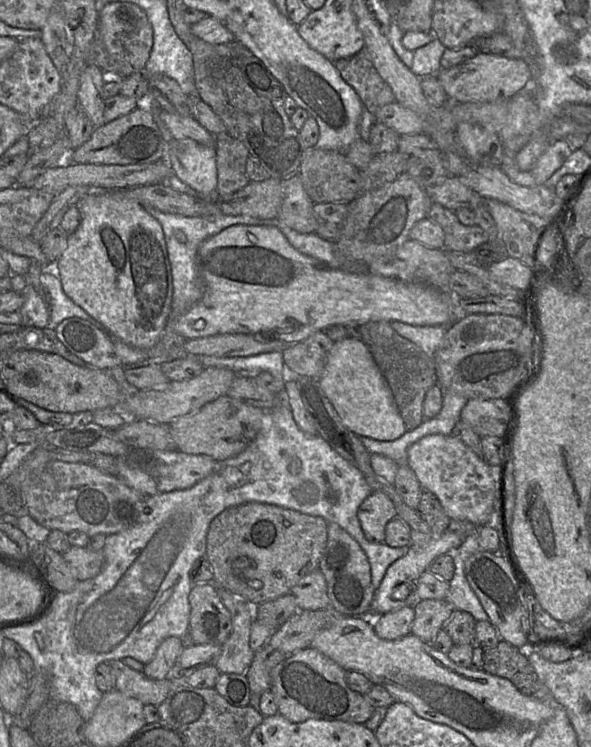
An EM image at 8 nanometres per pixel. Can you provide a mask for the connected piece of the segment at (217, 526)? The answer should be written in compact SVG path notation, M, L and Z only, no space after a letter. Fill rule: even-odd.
M258 502L226 509L212 520L207 534L206 558L213 572L212 583L252 606L285 596L305 576L319 569L327 545L328 525L321 517Z

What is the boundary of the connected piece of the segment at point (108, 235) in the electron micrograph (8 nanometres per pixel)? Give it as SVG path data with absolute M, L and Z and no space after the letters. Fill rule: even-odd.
M119 191L86 194L76 207L80 224L68 235L66 248L56 261L64 293L125 344L139 349L152 348L162 338L173 299L171 269L161 225L141 204Z

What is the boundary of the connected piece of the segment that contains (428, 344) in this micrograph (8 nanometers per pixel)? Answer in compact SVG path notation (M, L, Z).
M396 321L393 322L393 329L420 347L434 361L437 349L449 329L449 325L414 326Z

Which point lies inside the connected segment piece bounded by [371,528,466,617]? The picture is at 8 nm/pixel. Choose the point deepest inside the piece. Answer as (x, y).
(397, 590)

